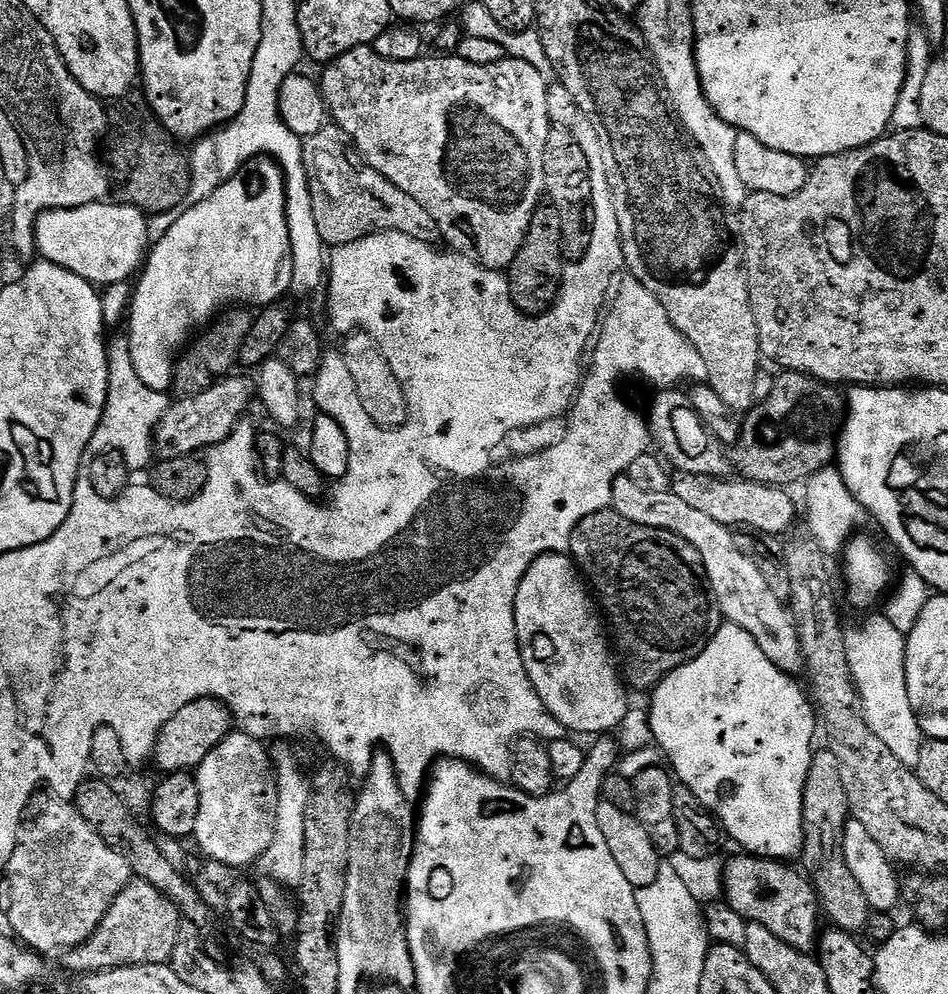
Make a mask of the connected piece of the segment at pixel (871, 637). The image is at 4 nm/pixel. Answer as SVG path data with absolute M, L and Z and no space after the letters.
M878 614L864 626L849 629L845 636L848 646L848 665L852 679L862 702L863 716L867 725L882 742L891 747L892 753L908 767L914 768L920 756L924 735L916 715L909 705L909 692L905 688L906 636L885 617Z

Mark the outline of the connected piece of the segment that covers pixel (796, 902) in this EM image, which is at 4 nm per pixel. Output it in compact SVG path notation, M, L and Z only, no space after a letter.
M739 855L723 865L723 899L748 924L766 926L766 930L770 930L770 934L774 934L774 938L782 938L782 942L794 946L800 952L815 953L818 948L818 937L822 932L822 927L820 928L822 909L820 898L816 889L813 888L811 880L803 871L795 872L791 868L793 866L791 863L767 860L764 856Z

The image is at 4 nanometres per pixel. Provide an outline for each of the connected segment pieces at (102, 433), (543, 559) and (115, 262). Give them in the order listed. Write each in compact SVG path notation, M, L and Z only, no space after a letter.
M127 335L111 337L108 340L108 401L94 438L88 443L89 451L117 452L133 473L142 471L144 467L147 469L154 460L154 437L163 416L167 414L168 398L168 392L150 390L150 386L138 378L138 370L134 370L134 362L130 358Z
M549 552L547 556L539 556L526 570L516 595L516 637L526 674L538 698L542 698L548 713L569 733L608 734L611 728L619 729L625 723L630 709L628 696L624 693L626 684L617 663L615 666L612 662L614 648L606 635L601 609L595 606L593 593L582 579L582 573L571 555Z
M97 202L81 208L42 213L36 219L35 251L50 263L62 266L97 286L131 281L146 260L150 220L141 208L123 202L112 203Z

